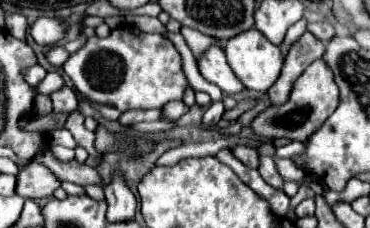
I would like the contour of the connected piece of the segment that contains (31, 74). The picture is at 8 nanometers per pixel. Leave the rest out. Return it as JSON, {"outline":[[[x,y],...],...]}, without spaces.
{"outline":[[[36,63],[36,65],[32,65],[32,69],[28,69],[28,75],[26,75],[26,77],[28,77],[28,83],[30,83],[32,87],[36,87],[36,85],[44,79],[44,75],[46,75],[46,69]]]}

